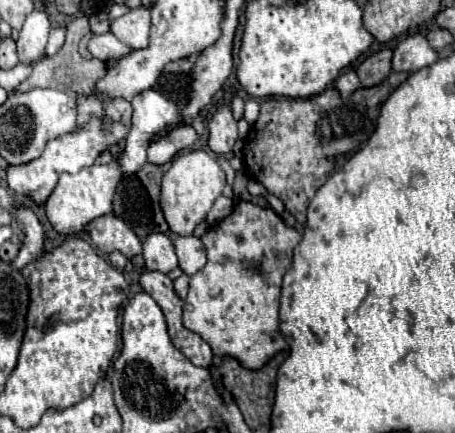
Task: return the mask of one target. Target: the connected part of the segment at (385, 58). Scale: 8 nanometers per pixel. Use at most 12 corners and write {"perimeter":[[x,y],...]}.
{"perimeter":[[382,48],[358,68],[364,88],[376,86],[390,74],[392,50]]}

